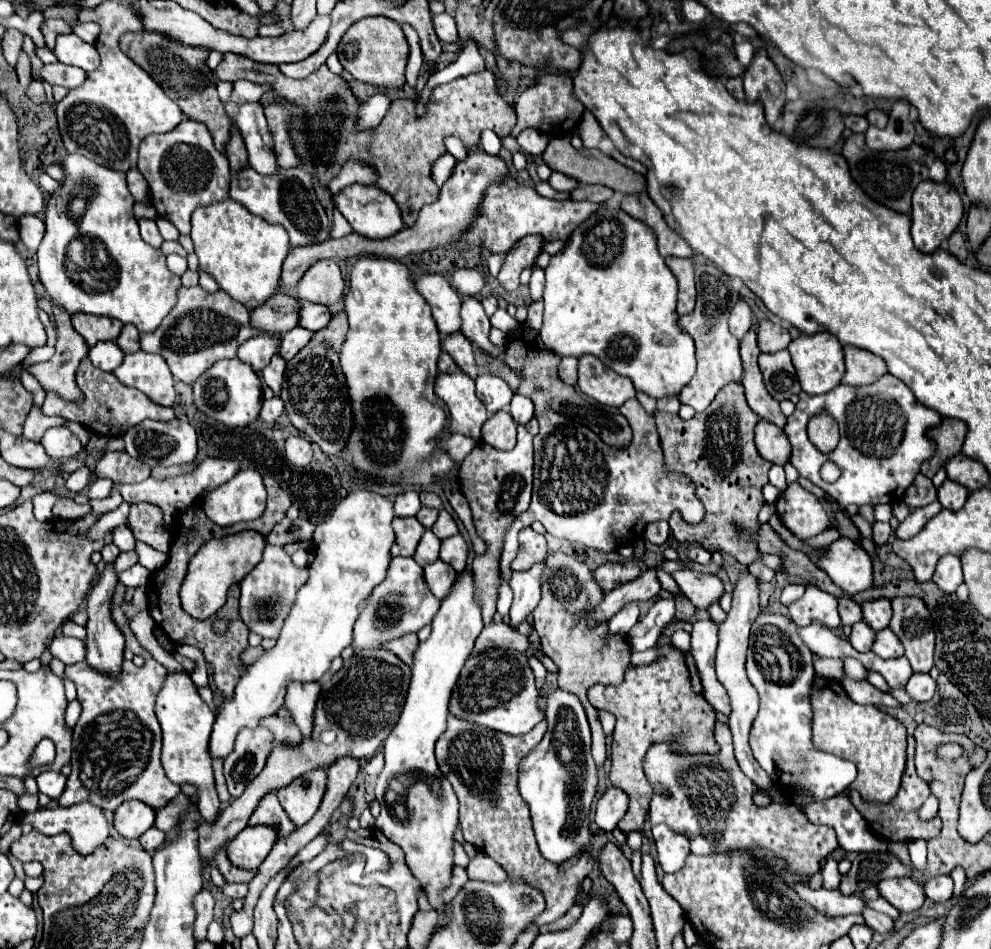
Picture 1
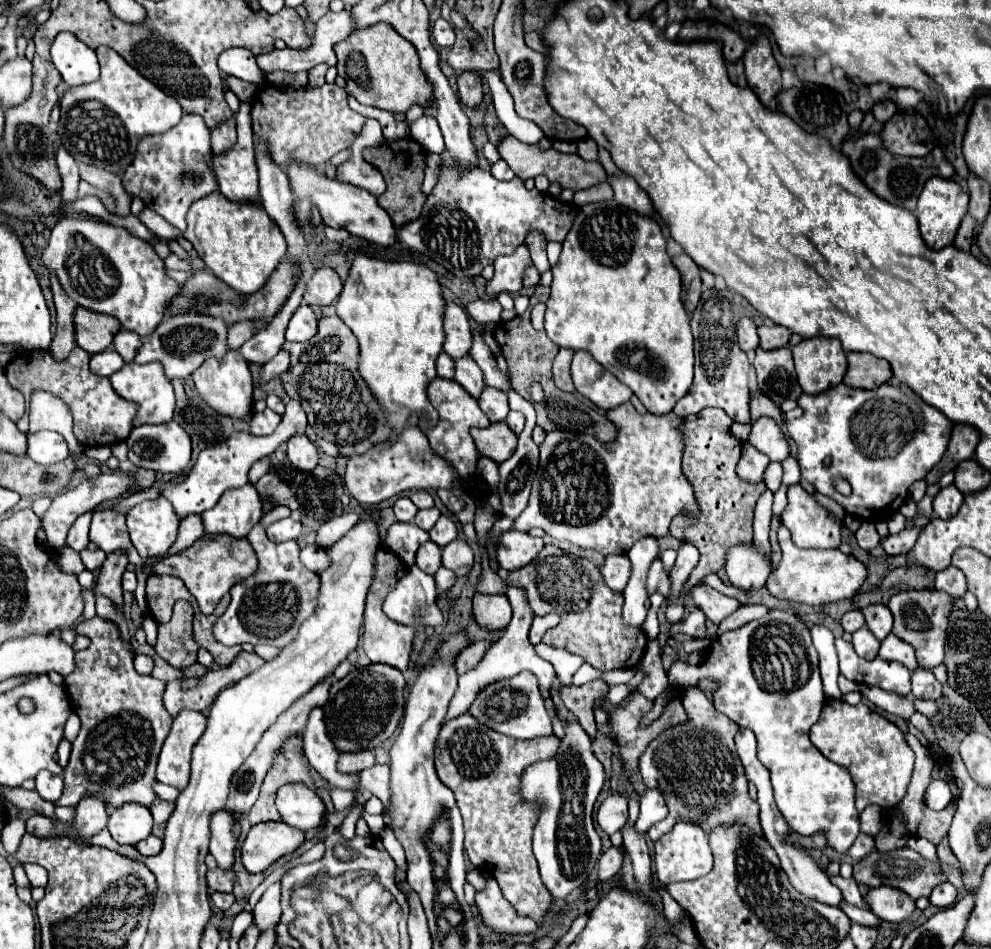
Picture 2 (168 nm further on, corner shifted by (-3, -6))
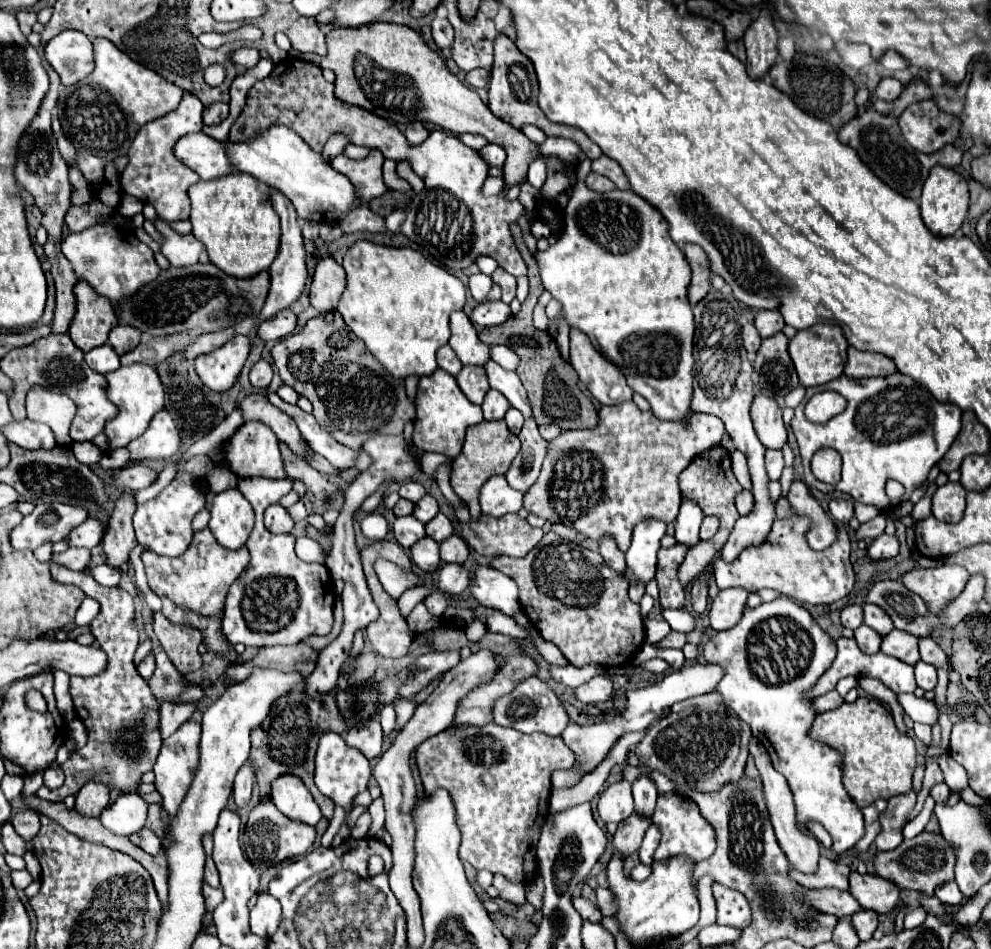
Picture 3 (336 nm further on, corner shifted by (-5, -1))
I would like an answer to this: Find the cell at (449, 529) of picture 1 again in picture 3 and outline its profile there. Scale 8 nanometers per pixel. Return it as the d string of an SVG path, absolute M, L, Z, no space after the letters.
M438 513L430 523L426 523L426 535L440 543L440 541L448 539L450 535L454 535L454 525L444 513Z

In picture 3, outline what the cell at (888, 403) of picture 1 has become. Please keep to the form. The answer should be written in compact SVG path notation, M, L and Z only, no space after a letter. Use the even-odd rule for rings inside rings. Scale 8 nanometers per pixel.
M896 371L888 377L870 379L850 379L842 375L822 387L808 387L804 401L796 407L796 415L790 427L800 447L804 481L808 487L816 487L822 493L844 491L850 493L858 503L874 505L878 507L878 511L890 511L892 507L908 501L910 493L926 481L928 471L942 459L946 449L956 439L960 431L960 417L962 411L956 405L940 403L914 379ZM828 389L846 397L846 411L832 417L828 423L810 423L804 415L804 405L812 395ZM824 447L838 451L844 461L842 479L836 485L818 481L810 471L812 455ZM888 479L896 479L904 485L906 493L902 499L892 501L884 493L884 485Z

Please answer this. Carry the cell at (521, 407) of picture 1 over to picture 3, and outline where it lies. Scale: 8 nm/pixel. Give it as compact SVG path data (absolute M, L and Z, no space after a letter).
M508 409L508 413L506 413L506 417L504 417L504 421L508 423L508 429L512 431L512 433L520 433L520 429L522 429L522 425L524 425L524 415L518 411L518 409Z

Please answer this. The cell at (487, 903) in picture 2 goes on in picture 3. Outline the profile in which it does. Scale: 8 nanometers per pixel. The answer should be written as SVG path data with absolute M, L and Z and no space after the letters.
M494 875L494 887L500 893L500 899L514 903L514 905L524 905L526 903L526 895L524 895L524 885L512 885L510 881L506 881L506 877L502 875Z

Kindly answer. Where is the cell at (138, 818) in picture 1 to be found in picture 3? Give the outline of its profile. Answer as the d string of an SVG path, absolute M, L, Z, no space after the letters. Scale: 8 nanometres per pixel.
M124 793L102 811L100 821L114 835L130 837L144 827L146 815L148 803L138 793Z

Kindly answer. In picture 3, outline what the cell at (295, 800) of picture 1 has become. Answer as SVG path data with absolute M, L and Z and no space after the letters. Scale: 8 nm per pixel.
M286 773L278 777L272 783L270 799L288 819L302 821L308 825L316 825L322 819L322 811L316 805L312 793L296 775Z

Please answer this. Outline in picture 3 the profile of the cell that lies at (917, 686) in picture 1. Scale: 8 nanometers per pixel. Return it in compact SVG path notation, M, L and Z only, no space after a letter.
M918 661L914 665L914 673L916 673L918 687L922 687L924 691L936 687L936 667L932 667L932 665L924 663L924 661Z

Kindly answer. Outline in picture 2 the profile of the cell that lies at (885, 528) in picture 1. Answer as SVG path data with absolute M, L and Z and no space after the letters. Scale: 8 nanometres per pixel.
M862 520L860 528L856 530L856 540L858 540L858 546L862 550L872 550L872 548L880 546L880 536L878 536L878 532L874 528L874 522Z

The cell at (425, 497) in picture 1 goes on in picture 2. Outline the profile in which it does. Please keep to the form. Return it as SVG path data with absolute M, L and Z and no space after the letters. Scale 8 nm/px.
M420 490L420 492L412 492L408 498L410 498L418 508L432 508L432 506L434 506L432 496L430 496L428 492L424 492L424 490Z

